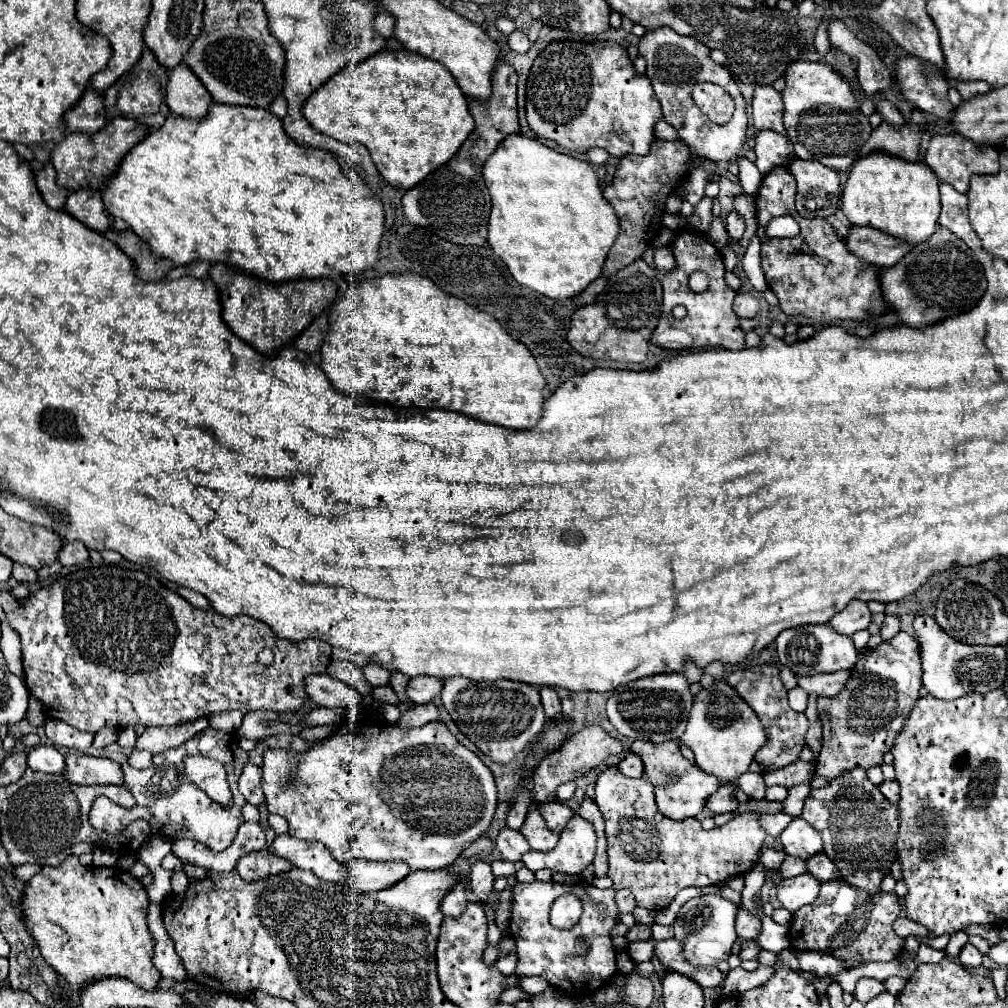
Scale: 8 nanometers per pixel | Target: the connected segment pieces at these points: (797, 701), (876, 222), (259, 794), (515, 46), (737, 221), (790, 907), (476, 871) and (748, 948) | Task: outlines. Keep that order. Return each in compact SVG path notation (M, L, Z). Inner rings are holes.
M795 687L789 691L789 705L793 711L803 713L807 709L807 693L801 687Z
M871 153L855 161L843 185L843 213L853 225L867 225L889 235L895 235L909 245L927 241L935 229L941 213L939 179L923 161L903 161L887 153Z
M247 763L243 775L239 777L239 791L251 805L261 805L265 801L263 789L261 789L261 767Z
M513 31L513 33L509 33L507 35L507 43L509 43L509 47L511 47L511 51L515 51L515 53L527 53L529 51L529 47L531 47L531 43L529 43L529 39L527 39L527 35L525 33L521 33L521 31Z
M729 213L725 219L725 229L733 241L739 241L745 231L745 221L737 213Z
M805 873L793 879L783 879L777 885L777 897L787 911L795 913L803 905L809 905L811 901L815 901L815 897L819 895L819 887L821 887L821 881L811 877L811 873Z
M477 861L471 869L471 891L479 897L479 901L487 901L489 893L493 891L493 873L491 873L491 865L485 861Z
M743 941L743 943L741 943L741 953L739 953L739 957L741 957L743 961L747 961L747 959L757 959L757 953L759 953L759 947L757 947L755 941Z

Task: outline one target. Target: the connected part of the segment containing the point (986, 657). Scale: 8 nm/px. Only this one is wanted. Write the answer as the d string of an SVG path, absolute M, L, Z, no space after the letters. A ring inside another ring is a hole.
M917 617L915 635L921 645L923 659L923 687L937 699L953 701L969 693L987 693L1001 689L1007 673L1007 651L1003 645L965 645L943 633L933 617Z

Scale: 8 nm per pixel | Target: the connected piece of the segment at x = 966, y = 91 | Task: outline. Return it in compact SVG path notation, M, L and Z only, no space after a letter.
M959 81L959 89L957 89L963 97L963 101L975 97L975 95L983 95L987 91L991 91L991 87L987 83L975 83L975 81Z

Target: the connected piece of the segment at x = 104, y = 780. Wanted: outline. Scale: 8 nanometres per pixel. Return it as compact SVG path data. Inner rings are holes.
M67 755L63 777L75 785L125 785L119 763L89 755Z

